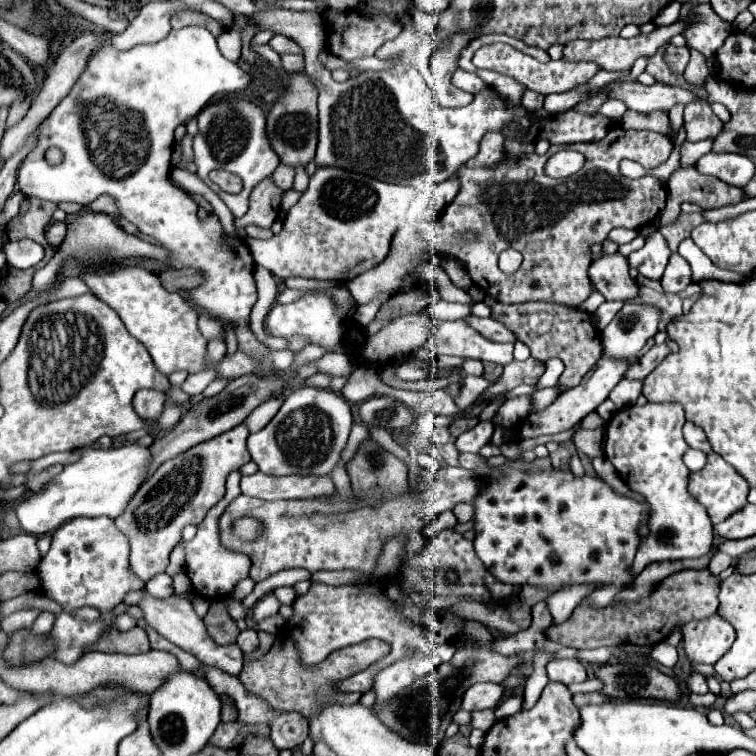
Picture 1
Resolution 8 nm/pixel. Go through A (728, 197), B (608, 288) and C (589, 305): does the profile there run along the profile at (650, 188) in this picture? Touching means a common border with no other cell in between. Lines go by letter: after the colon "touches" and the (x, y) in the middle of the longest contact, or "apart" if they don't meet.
A: touches (665, 201)
B: touches (590, 276)
C: touches (586, 298)

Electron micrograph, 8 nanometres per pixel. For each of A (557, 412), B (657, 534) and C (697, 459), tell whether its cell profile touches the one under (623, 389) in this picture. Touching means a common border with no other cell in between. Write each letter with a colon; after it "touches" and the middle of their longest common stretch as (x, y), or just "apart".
A: touches (613, 387)
B: touches (626, 406)
C: apart

